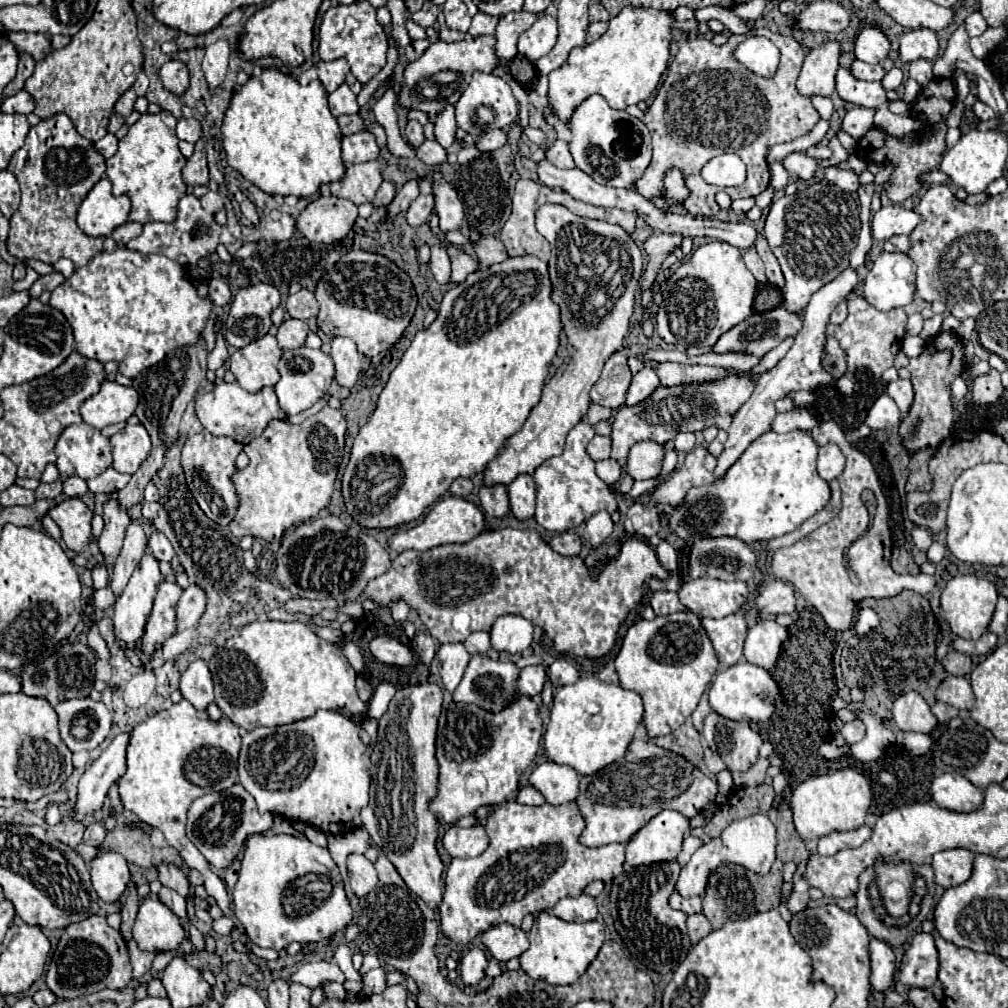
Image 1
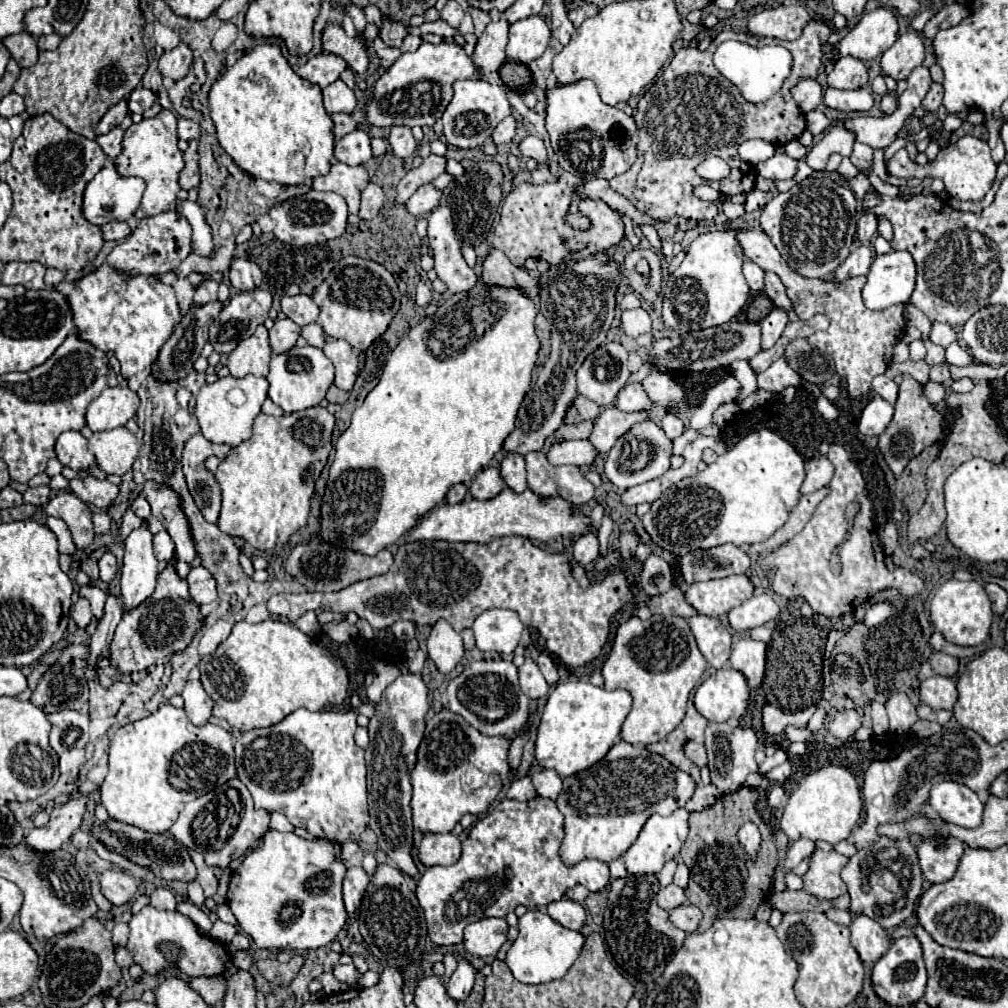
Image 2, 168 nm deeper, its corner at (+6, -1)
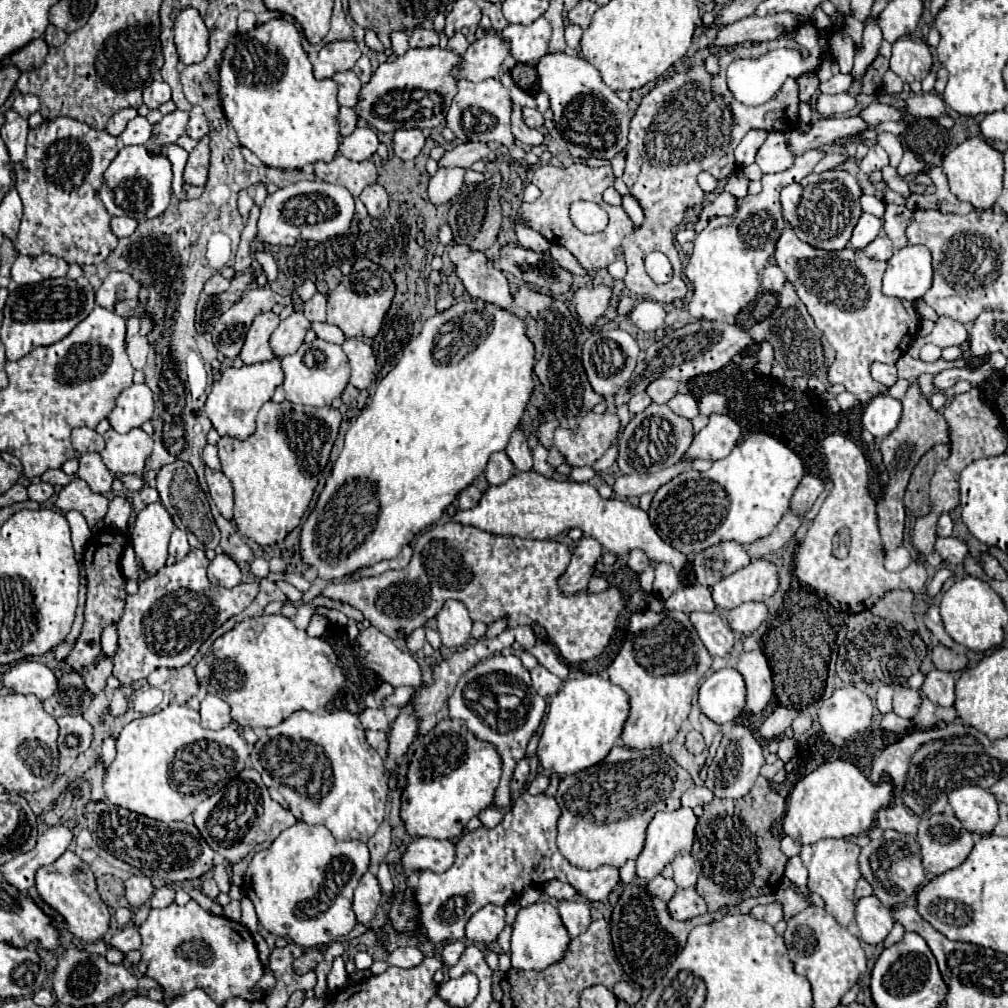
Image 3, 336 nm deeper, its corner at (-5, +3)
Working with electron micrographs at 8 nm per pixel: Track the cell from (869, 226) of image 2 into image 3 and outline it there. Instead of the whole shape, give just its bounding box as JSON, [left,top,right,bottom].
[850,214,882,250]

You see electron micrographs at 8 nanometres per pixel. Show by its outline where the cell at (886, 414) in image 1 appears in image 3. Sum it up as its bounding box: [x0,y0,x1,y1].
[862,394,902,438]

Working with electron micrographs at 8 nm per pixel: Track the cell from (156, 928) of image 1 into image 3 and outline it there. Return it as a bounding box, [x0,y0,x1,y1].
[140,900,264,1006]

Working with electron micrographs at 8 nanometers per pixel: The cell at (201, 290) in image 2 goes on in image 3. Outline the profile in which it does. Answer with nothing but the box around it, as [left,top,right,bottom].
[204,274,230,296]

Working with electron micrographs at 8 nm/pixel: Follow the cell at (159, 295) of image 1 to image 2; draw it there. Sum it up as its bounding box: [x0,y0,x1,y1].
[55,262,181,380]

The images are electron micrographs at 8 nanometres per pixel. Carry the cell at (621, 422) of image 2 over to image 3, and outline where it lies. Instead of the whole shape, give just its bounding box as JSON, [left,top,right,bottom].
[554,412,620,466]

